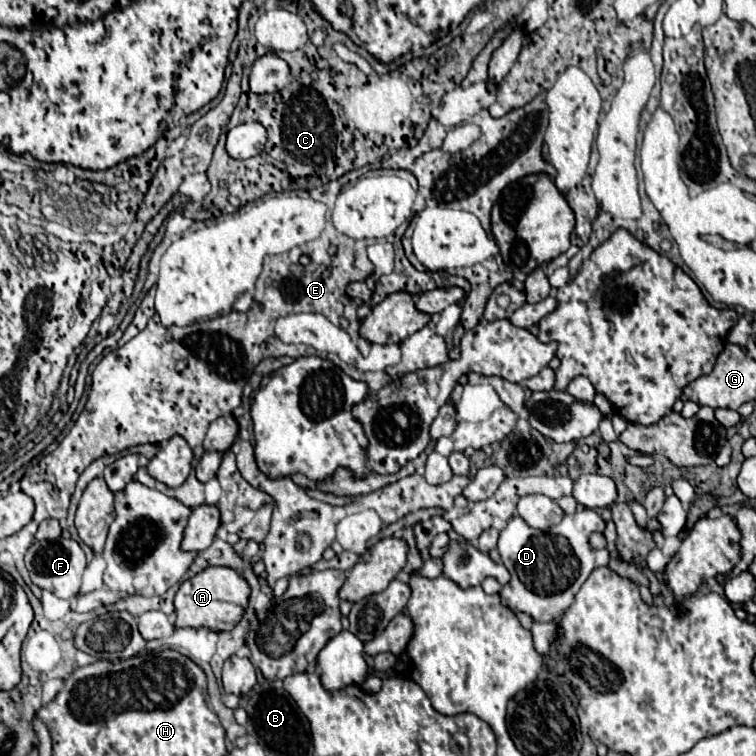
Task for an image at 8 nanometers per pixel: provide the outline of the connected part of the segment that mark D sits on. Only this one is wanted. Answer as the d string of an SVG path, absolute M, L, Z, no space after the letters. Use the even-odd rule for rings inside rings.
M579 509L573 515L565 515L563 521L549 531L533 529L519 515L515 515L499 535L501 561L511 573L509 593L499 593L501 601L511 609L531 615L533 621L561 621L565 609L573 605L573 597L579 593L589 573L609 565L609 551L593 549L589 545L591 533L603 531L605 523L593 509Z

